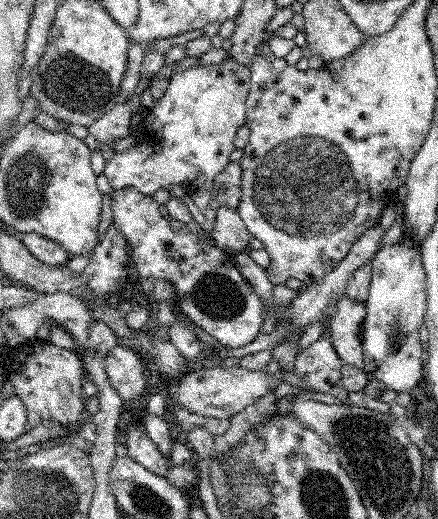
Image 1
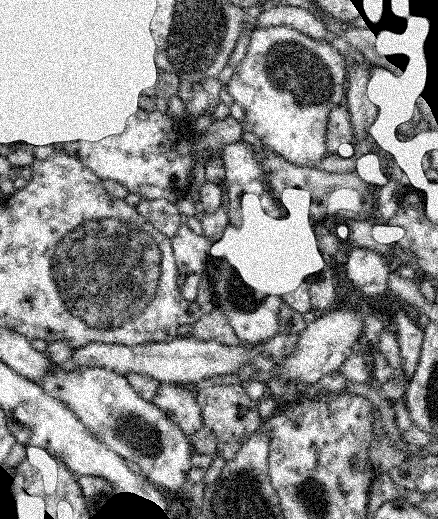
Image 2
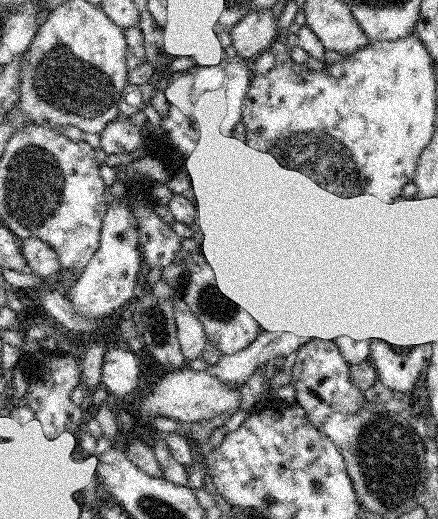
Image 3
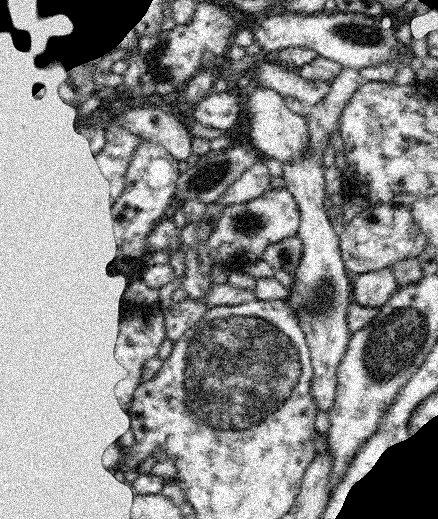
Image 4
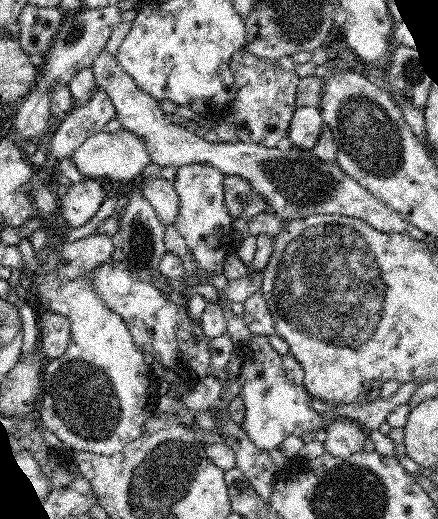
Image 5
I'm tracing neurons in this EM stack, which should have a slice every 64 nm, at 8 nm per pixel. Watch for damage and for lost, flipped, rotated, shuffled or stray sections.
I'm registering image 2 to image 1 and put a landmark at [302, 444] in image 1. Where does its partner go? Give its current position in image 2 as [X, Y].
[291, 449]

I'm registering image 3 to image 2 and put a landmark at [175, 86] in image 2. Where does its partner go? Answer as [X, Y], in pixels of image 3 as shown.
[126, 106]

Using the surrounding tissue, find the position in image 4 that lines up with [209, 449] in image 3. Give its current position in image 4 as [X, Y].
[337, 111]

